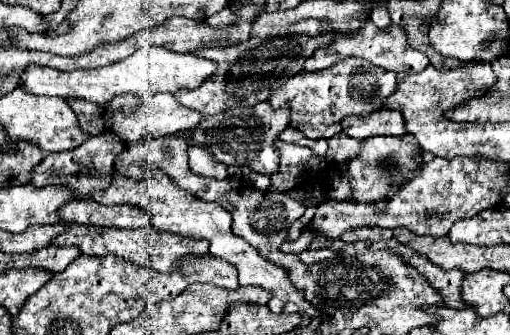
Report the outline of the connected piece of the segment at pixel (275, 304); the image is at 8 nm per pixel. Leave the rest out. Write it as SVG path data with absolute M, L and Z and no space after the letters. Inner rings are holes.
M149 168L149 174L145 180L141 182L133 182L129 178L121 178L121 174L113 174L113 182L107 190L103 192L95 192L91 194L93 200L97 200L99 204L111 206L111 204L131 204L131 206L141 206L145 212L151 214L151 224L159 230L167 230L179 236L185 236L189 240L207 240L211 244L211 254L217 258L227 260L229 264L233 264L239 272L239 286L261 286L273 292L271 300L267 302L271 312L299 312L299 302L307 302L303 296L303 290L297 290L289 276L281 266L275 266L273 262L265 260L259 256L259 252L249 246L243 238L235 236L231 232L231 220L229 220L229 212L221 206L217 206L217 202L203 202L197 200L193 194L189 194L187 190L177 188L175 182L171 182L171 178L165 178L165 174L161 174L161 170L153 170Z

